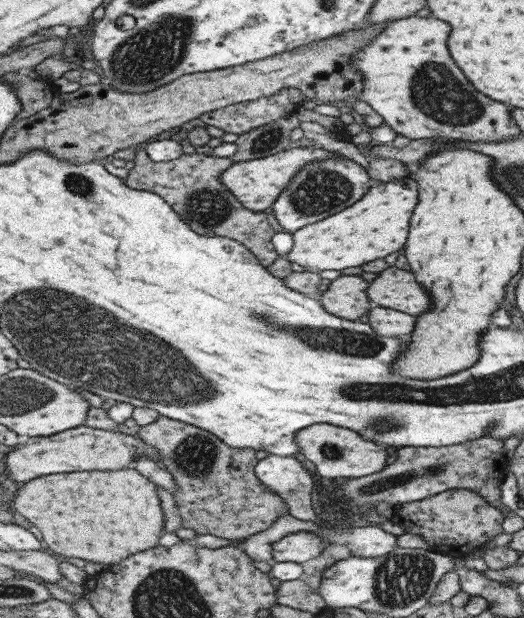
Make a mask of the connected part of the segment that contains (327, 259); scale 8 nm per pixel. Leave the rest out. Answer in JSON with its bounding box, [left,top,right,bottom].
[287,176,417,274]

